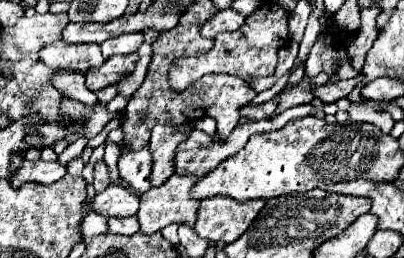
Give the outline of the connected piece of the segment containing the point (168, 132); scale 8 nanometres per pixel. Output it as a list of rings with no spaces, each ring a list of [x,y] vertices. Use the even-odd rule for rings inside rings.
[[[189,123],[185,125],[155,125],[151,131],[151,155],[153,155],[153,173],[151,173],[151,183],[153,185],[161,185],[165,183],[175,167],[175,153],[179,143],[185,141],[185,137],[189,137],[189,131],[193,131],[193,127]]]

